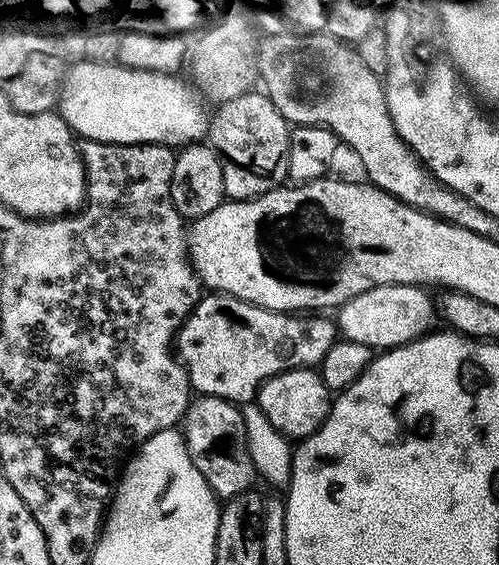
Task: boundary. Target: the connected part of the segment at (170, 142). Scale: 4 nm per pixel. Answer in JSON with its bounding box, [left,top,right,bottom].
[57,58,209,146]

